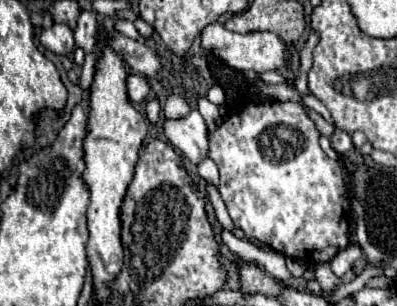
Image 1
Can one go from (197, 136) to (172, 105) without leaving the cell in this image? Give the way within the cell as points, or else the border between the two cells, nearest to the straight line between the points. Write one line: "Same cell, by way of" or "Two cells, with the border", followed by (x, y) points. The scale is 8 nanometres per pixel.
Two cells, with the border (163, 119), (178, 120), (181, 118), (186, 118), (191, 113), (192, 107)

